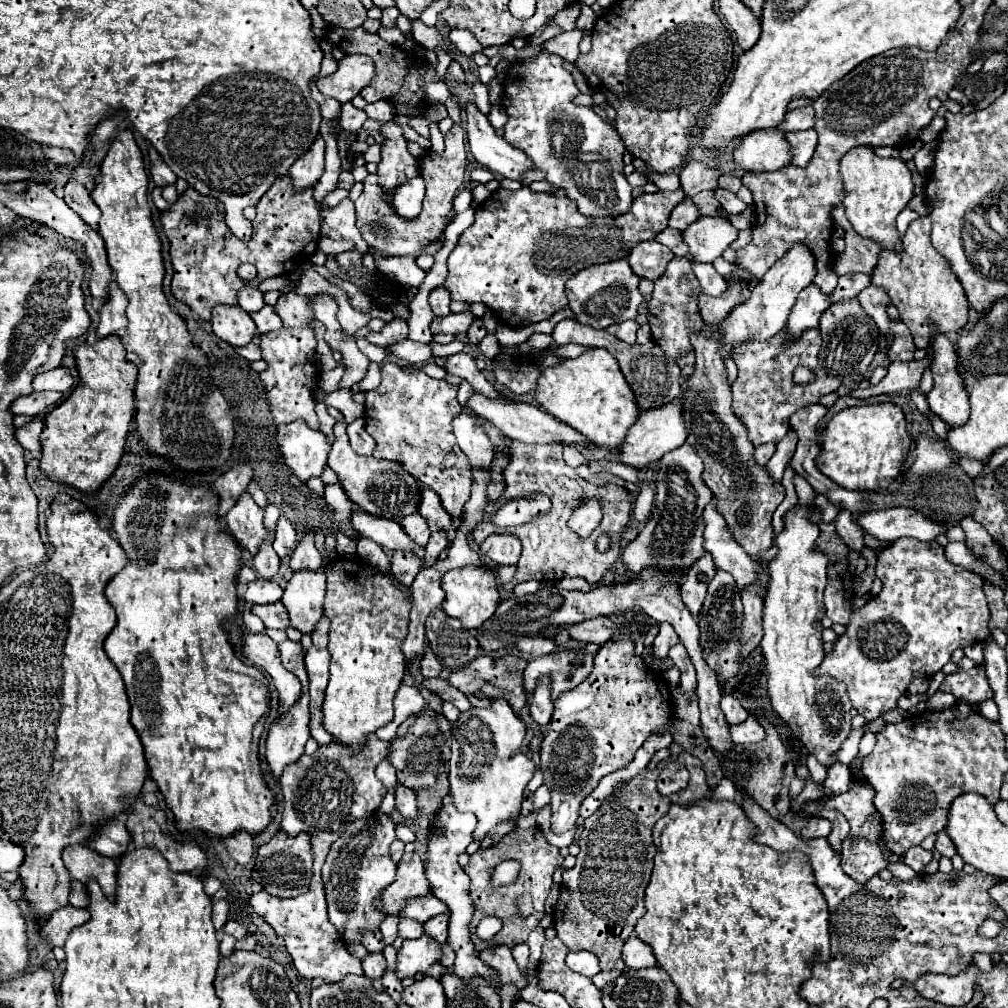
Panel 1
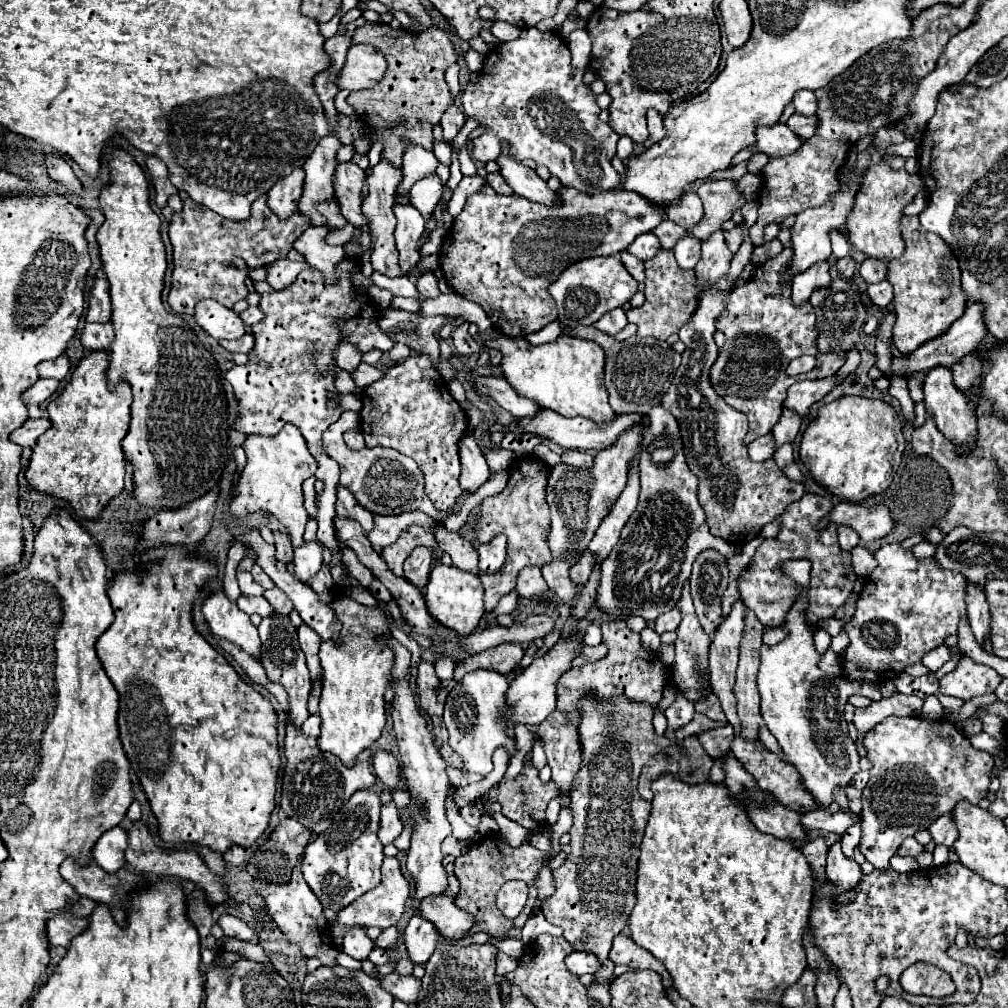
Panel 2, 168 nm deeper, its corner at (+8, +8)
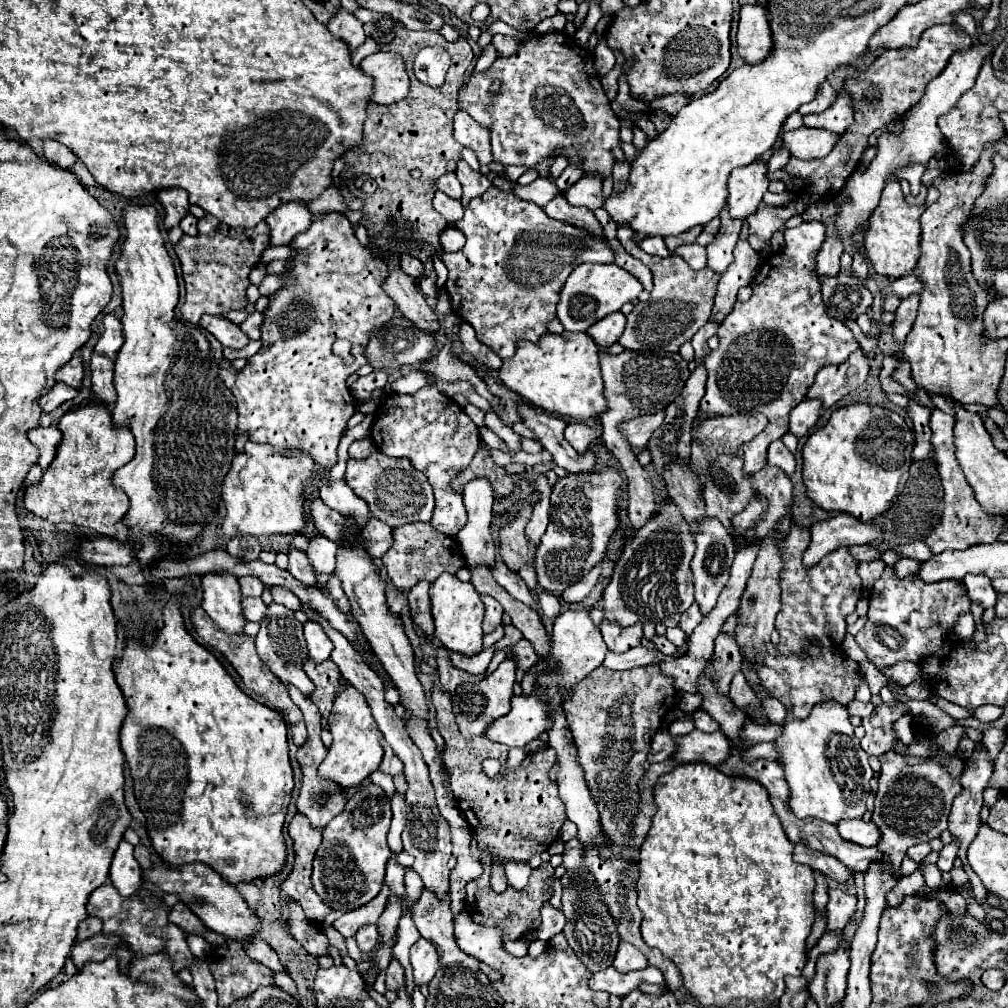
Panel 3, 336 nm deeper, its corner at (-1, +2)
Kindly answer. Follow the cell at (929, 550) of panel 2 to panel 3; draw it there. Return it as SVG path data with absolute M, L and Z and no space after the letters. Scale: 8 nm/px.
M899 559L895 565L893 565L893 569L895 569L895 575L897 577L907 577L907 575L915 575L917 571L919 571L919 561L915 561L915 559Z

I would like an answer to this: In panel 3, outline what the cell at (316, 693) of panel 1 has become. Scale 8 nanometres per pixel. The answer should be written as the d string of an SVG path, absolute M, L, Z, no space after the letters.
M307 621L303 625L303 631L305 631L305 641L307 641L309 655L315 661L319 661L319 663L323 663L325 659L329 659L329 655L333 651L333 643L327 637L325 629L319 623L315 623L315 621Z

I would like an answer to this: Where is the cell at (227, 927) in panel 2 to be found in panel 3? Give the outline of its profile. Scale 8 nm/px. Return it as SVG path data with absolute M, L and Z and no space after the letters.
M255 937L255 941L251 941L251 943L247 943L247 945L245 945L245 951L249 953L251 959L255 959L255 961L267 965L267 967L269 967L271 971L275 971L275 973L287 971L285 965L279 961L277 953L275 953L263 939L259 939L259 937Z

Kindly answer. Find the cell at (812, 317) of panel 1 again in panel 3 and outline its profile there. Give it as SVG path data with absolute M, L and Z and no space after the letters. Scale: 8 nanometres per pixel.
M829 235L817 253L817 273L819 277L829 277L839 273L839 259L843 255L843 239L839 235Z

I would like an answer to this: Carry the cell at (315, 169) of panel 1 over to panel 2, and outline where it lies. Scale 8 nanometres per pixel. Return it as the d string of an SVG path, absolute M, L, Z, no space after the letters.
M296 167L290 175L286 175L284 179L280 179L270 191L268 191L268 207L278 215L278 217L286 217L292 215L294 209L298 207L298 201L302 197L302 189L304 189L304 169Z

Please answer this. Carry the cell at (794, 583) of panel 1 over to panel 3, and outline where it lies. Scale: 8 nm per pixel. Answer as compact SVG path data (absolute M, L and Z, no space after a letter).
M817 705L803 721L793 719L789 711L783 735L775 739L775 745L781 753L777 761L783 765L791 789L789 807L795 817L813 817L835 825L841 819L861 819L865 815L873 769L859 739L853 737L853 725L843 705Z

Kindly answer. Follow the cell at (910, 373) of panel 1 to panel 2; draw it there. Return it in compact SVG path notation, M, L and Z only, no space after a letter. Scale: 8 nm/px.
M968 303L964 315L952 323L952 327L942 333L940 337L936 339L930 339L926 341L924 345L920 345L914 353L910 355L904 355L904 357L894 357L892 359L892 367L890 367L890 373L892 375L900 375L900 377L906 377L908 373L916 373L916 371L928 371L936 365L946 365L946 367L952 367L956 365L958 361L962 361L968 353L972 353L980 341L984 339L986 335L986 325L982 323L982 307L978 307L978 303Z

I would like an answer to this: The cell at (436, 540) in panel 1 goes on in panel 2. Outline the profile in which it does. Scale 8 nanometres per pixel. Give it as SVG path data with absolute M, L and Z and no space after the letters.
M424 545L416 547L412 555L404 563L404 577L410 579L416 587L424 587L428 583L428 575L432 569L432 551Z

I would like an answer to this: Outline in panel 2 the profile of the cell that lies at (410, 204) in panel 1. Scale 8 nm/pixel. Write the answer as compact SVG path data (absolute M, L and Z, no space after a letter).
M394 203L394 215L398 219L394 237L396 237L396 247L400 251L400 271L406 275L420 259L420 239L424 233L424 217L412 207L412 205L402 205Z

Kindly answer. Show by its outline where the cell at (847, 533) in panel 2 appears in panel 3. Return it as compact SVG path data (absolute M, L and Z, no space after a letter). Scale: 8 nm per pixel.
M855 545L855 547L849 547L849 551L855 557L855 561L881 559L881 551L875 545Z

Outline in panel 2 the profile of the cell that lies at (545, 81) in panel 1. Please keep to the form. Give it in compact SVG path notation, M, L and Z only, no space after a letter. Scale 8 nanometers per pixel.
M524 29L518 39L494 47L486 53L484 67L480 71L478 83L468 83L462 93L462 107L468 117L478 117L480 125L488 131L472 141L474 159L488 163L496 157L496 137L504 139L512 147L516 159L534 159L538 165L546 165L552 175L560 179L564 187L574 187L580 193L596 195L612 191L620 185L620 175L612 167L612 157L616 155L618 135L608 123L598 119L600 107L596 105L596 95L582 83L584 71L578 71L570 63L570 51L566 41L556 33L540 33L538 29Z

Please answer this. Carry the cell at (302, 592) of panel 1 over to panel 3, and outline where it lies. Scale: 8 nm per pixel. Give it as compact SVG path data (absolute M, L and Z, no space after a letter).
M317 533L309 539L309 547L305 553L317 573L327 573L327 575L333 573L333 569L335 569L335 541Z

